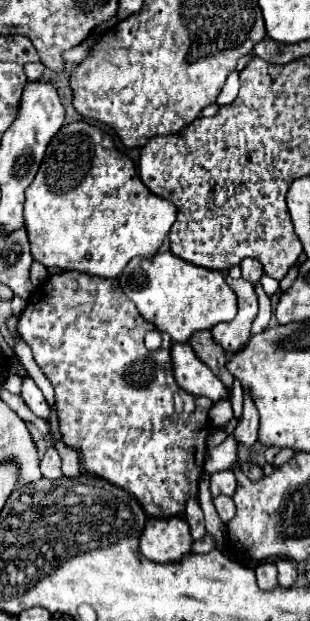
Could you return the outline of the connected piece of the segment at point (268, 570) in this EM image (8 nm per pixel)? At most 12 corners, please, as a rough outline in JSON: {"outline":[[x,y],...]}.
{"outline":[[262,562],[256,568],[256,582],[266,592],[278,586],[276,566]]}

